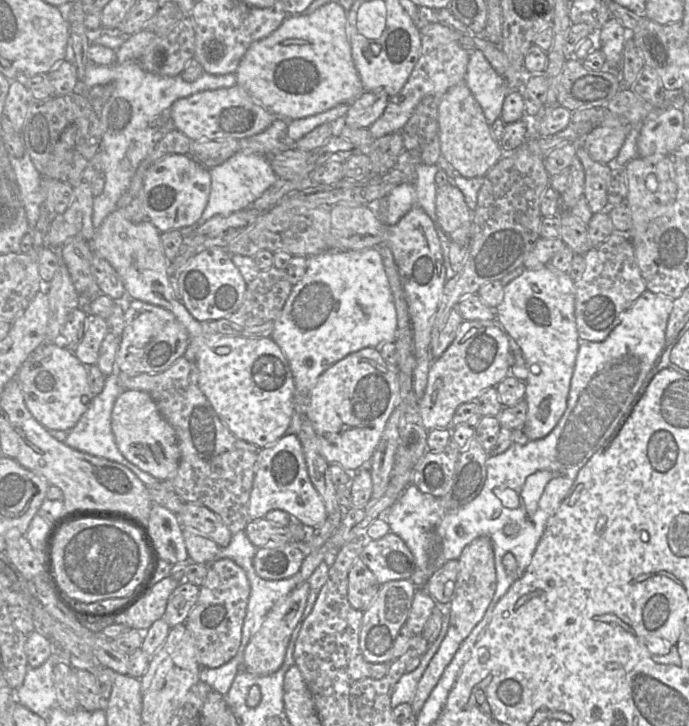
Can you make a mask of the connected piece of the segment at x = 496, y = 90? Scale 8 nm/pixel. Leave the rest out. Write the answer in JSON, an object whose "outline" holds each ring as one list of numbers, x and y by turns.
{"outline":[[480,50,470,52,465,83,491,126,501,117,504,100,513,90]]}

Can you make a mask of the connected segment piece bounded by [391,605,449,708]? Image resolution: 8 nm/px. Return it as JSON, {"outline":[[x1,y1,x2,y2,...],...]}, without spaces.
{"outline":[[437,605,442,607,443,621,440,633,436,640,431,643,428,647,426,653,421,657,418,667,412,672,405,672,401,678,398,680,394,687,394,691,391,696,391,707,395,708,396,706,402,703,411,703,417,689,417,685,427,668,430,660,438,651,440,644,445,638,448,630,449,624,449,605]]}

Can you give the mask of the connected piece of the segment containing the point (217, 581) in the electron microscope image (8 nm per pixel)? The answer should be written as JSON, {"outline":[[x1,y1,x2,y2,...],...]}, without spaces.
{"outline":[[220,558,208,565,207,575,199,588,198,599,184,625,195,642,200,666,217,668,231,660,240,647,250,584,239,565,229,558]]}

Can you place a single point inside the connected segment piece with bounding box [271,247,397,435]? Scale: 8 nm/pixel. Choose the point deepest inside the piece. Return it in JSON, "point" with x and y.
{"point":[343,303]}

